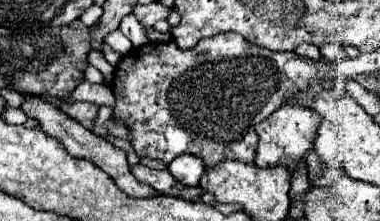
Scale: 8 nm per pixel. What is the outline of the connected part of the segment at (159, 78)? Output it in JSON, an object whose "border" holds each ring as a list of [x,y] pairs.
{"border":[[[233,32],[203,38],[189,50],[181,50],[175,42],[149,42],[147,46],[133,48],[117,64],[113,84],[113,114],[127,124],[137,156],[149,156],[171,164],[171,160],[175,160],[179,154],[195,154],[209,168],[225,160],[253,164],[257,146],[255,124],[283,106],[291,94],[297,94],[299,90],[305,90],[319,80],[331,78],[333,68],[335,64],[325,58],[315,62],[311,58],[297,56],[295,52],[267,50],[245,42],[241,34]]]}

